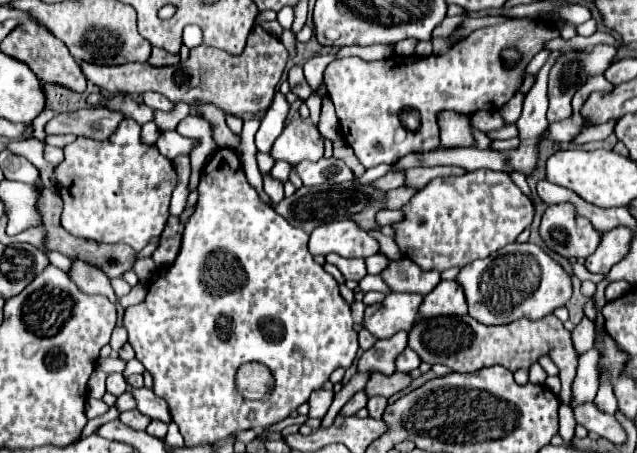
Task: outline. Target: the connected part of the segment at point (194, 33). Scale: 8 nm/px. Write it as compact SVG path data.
M187 26L183 30L183 42L185 42L187 48L199 46L201 44L201 30L199 30L199 26Z

